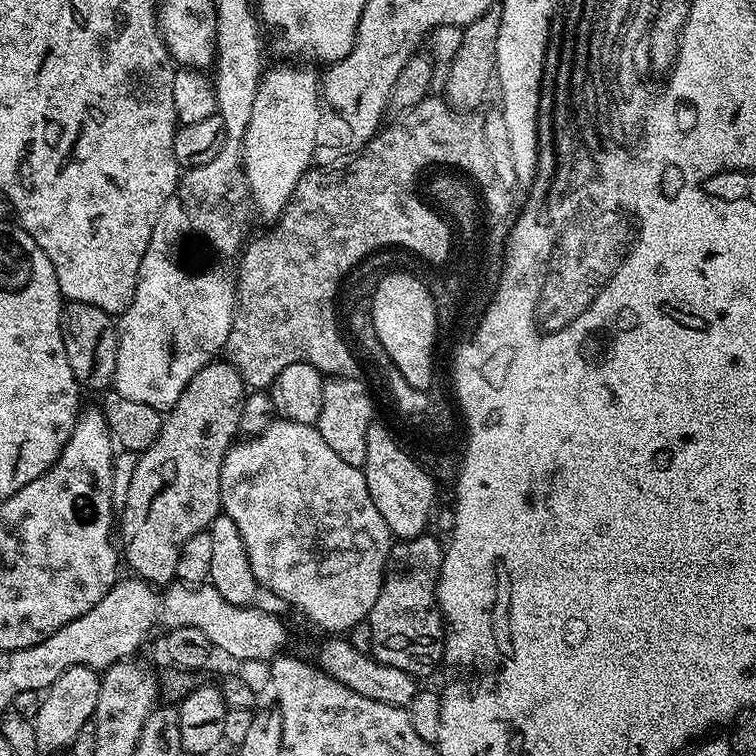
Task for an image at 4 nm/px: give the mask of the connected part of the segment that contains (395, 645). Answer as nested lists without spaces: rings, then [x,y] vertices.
[[[431,534],[393,543],[388,555],[388,566],[384,570],[384,585],[378,594],[378,602],[374,602],[367,619],[372,639],[371,655],[386,666],[398,666],[398,670],[406,670],[417,678],[430,675],[436,667],[439,669],[444,659],[446,629],[440,607],[436,605],[436,583],[444,561],[444,549],[445,545],[441,541],[439,544]]]

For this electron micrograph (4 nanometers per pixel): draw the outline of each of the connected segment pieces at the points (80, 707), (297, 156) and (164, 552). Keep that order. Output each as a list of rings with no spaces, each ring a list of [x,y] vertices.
[[[70,666],[55,682],[45,688],[40,697],[40,709],[34,721],[38,750],[41,754],[71,749],[78,730],[86,726],[96,715],[98,690],[102,676],[97,669],[86,666]]]
[[[308,66],[269,67],[258,82],[258,94],[254,94],[254,106],[250,114],[250,126],[246,126],[244,145],[240,148],[240,158],[244,165],[244,180],[248,184],[251,207],[267,222],[275,222],[283,214],[290,202],[298,182],[305,172],[313,167],[314,146],[318,134],[320,117],[320,90],[318,76]]]
[[[213,362],[202,366],[194,378],[182,390],[178,402],[169,408],[160,427],[154,446],[135,457],[132,477],[128,480],[128,489],[124,492],[124,513],[118,516],[118,536],[124,539],[122,560],[133,568],[139,579],[153,586],[167,586],[176,580],[178,554],[182,546],[190,542],[199,532],[208,530],[217,515],[222,512],[220,506],[220,479],[222,462],[229,448],[237,439],[242,418],[242,402],[246,395],[246,385],[233,364]]]

